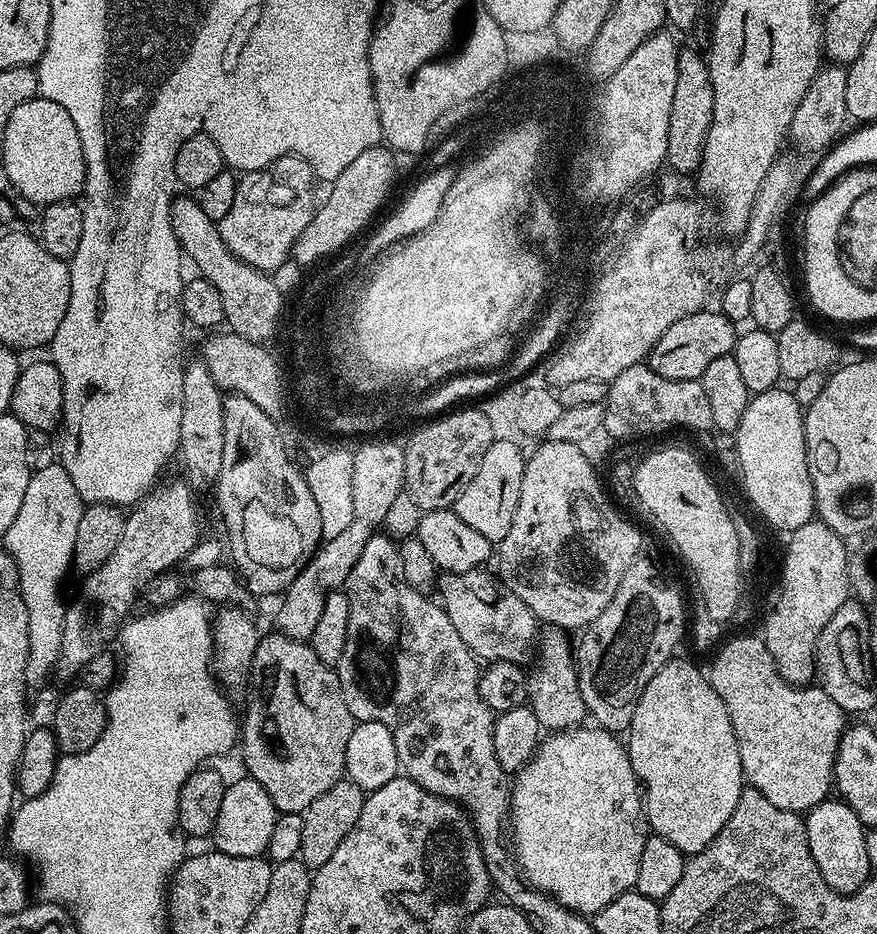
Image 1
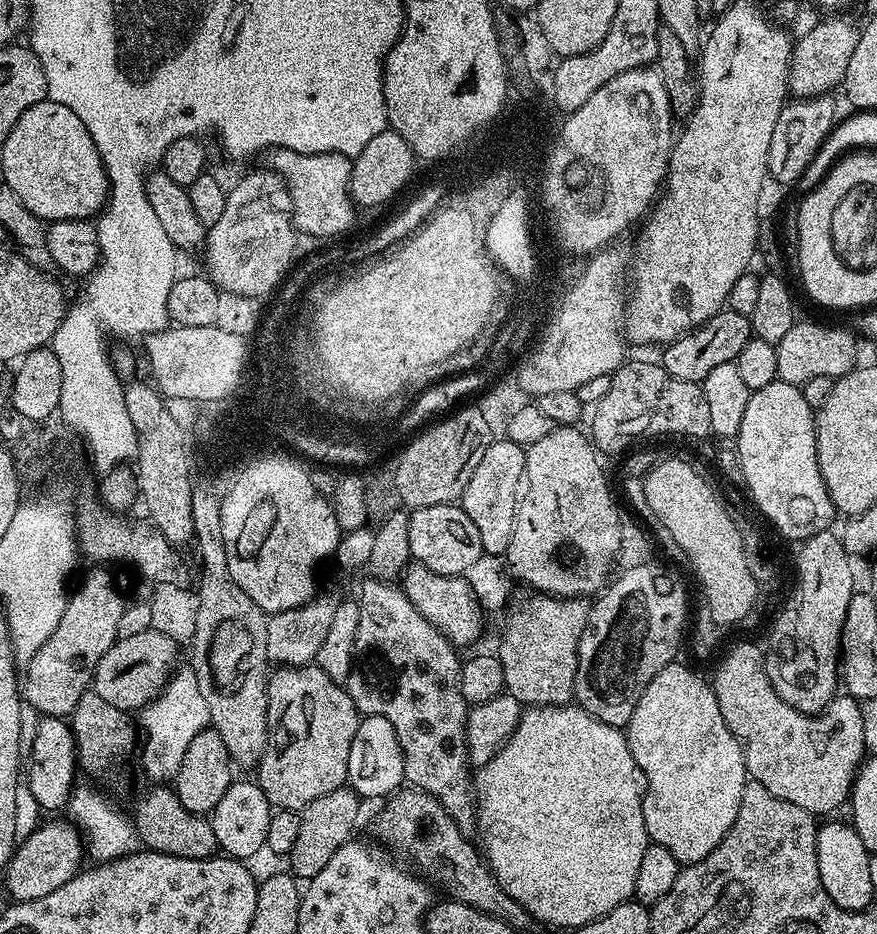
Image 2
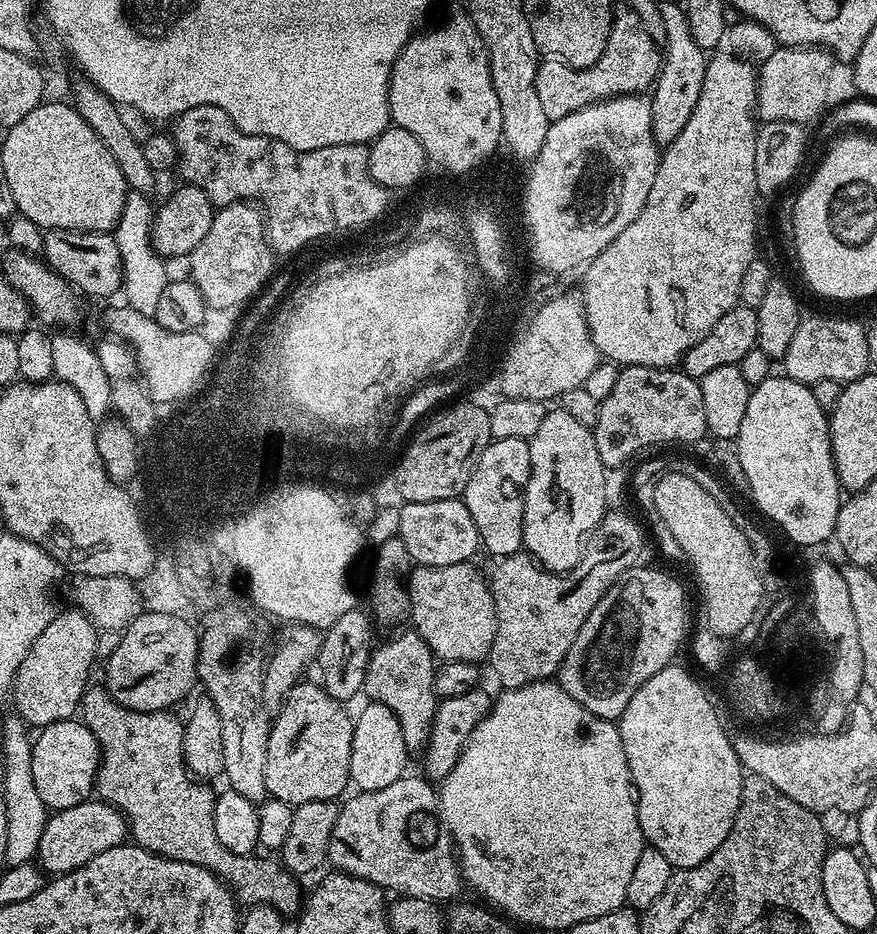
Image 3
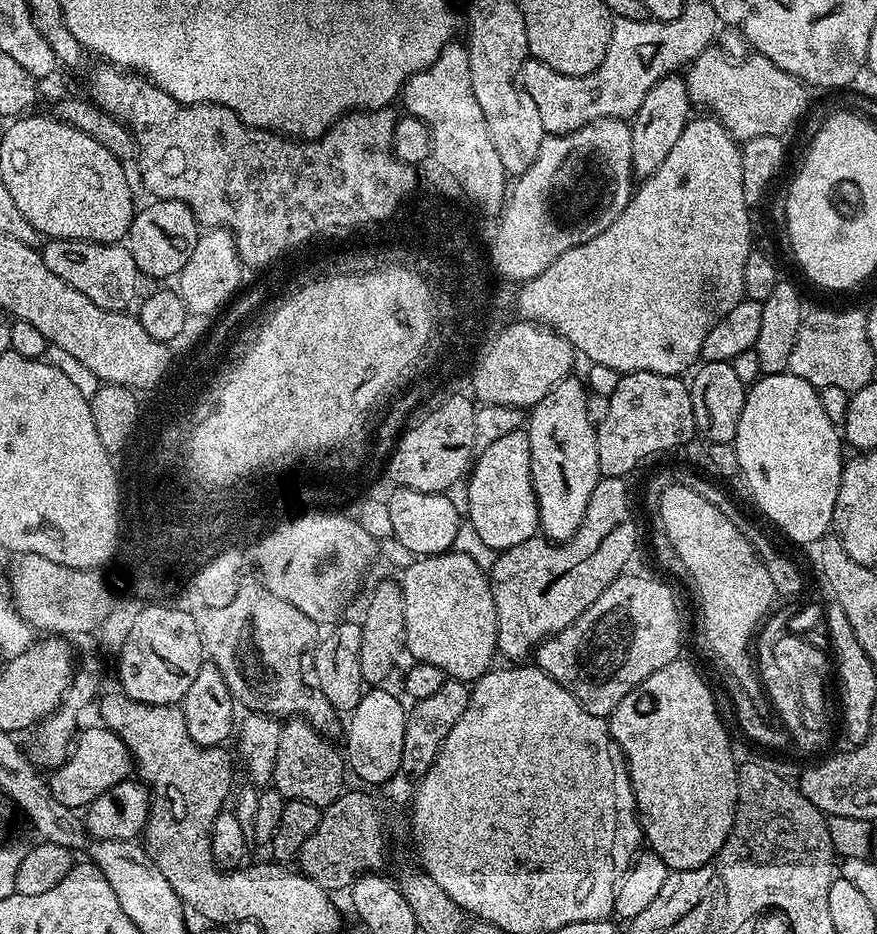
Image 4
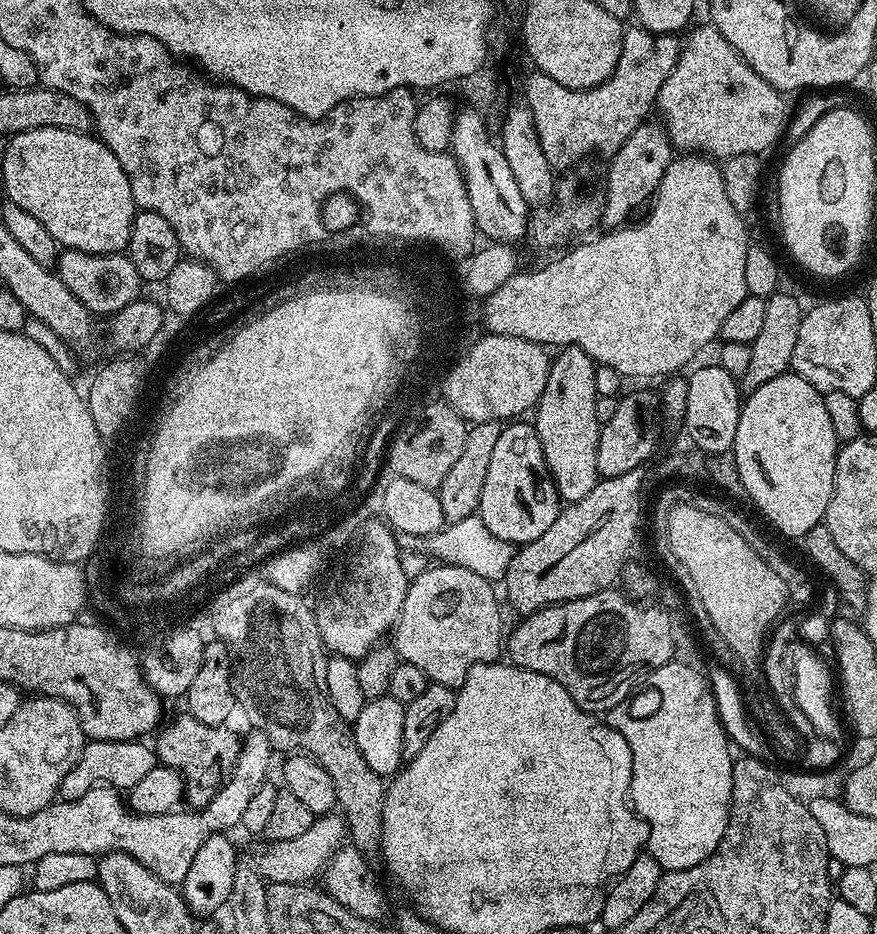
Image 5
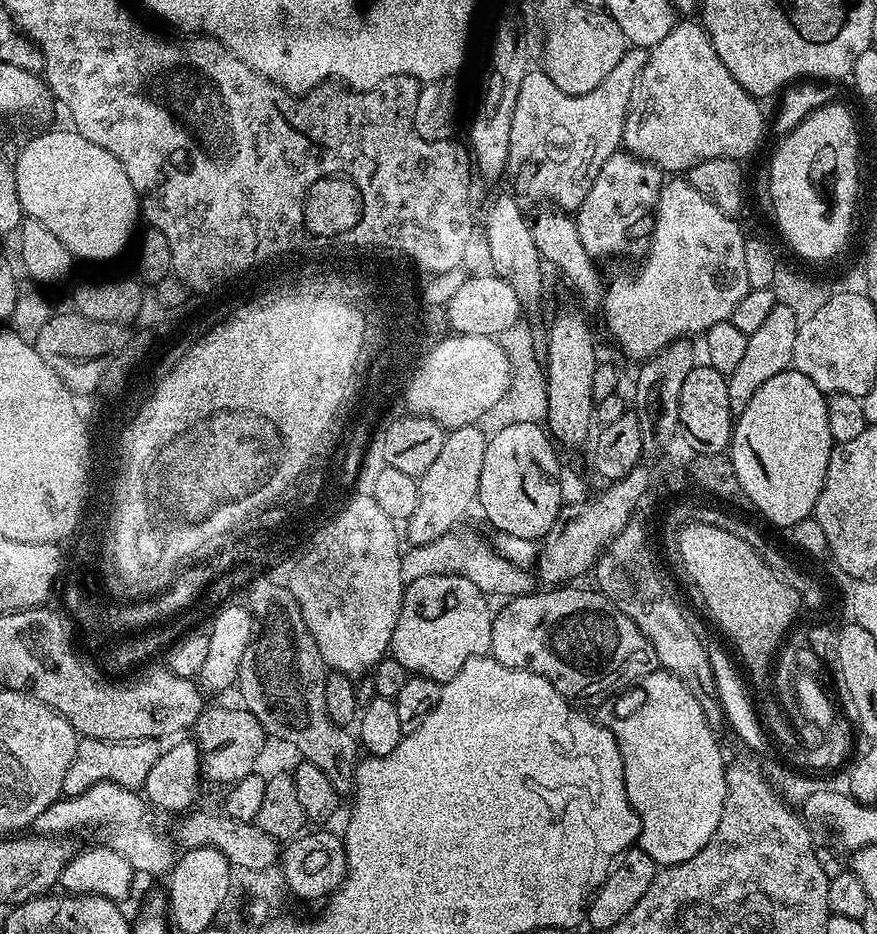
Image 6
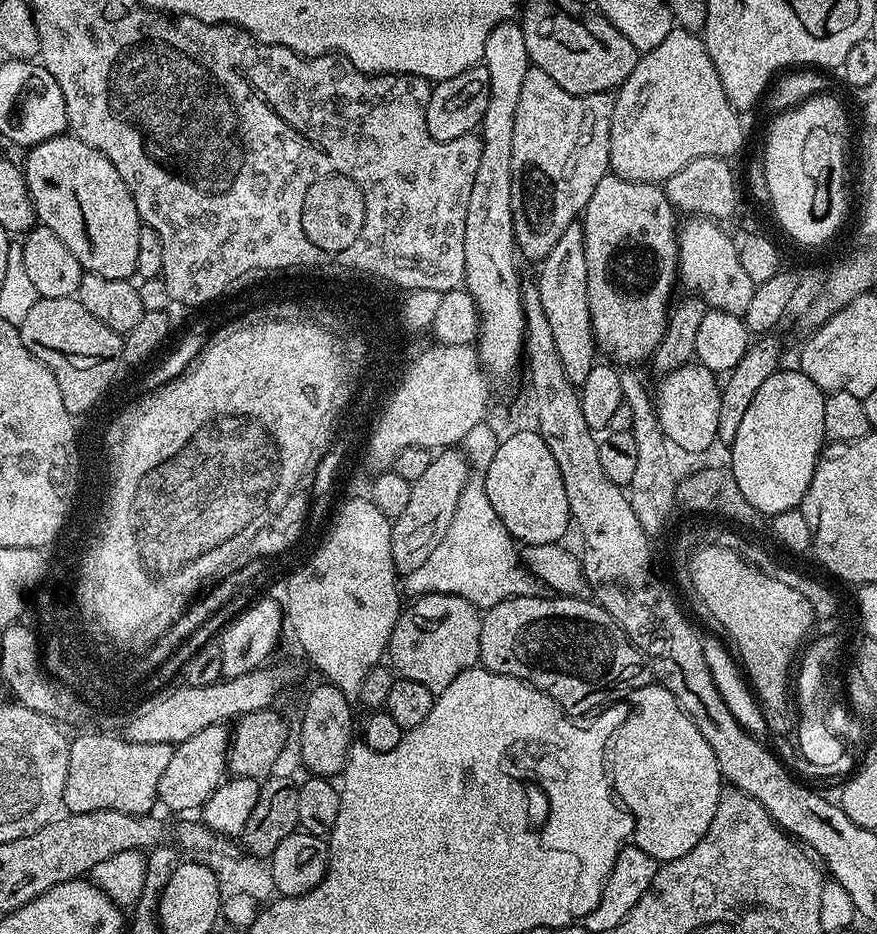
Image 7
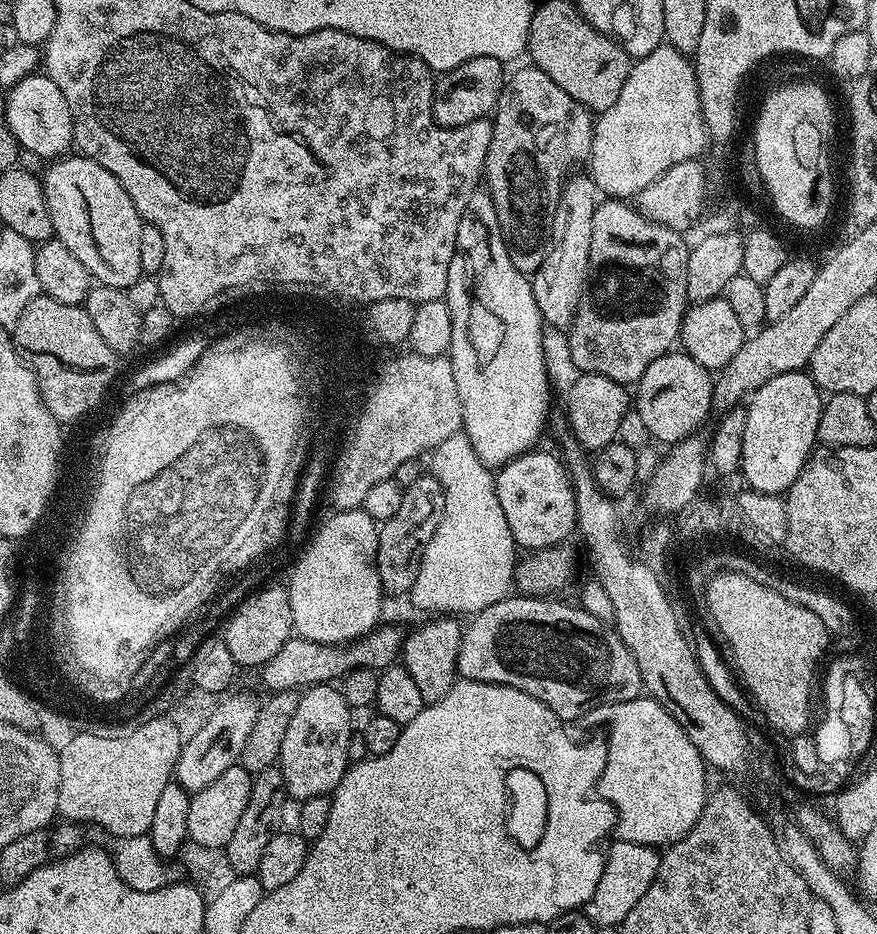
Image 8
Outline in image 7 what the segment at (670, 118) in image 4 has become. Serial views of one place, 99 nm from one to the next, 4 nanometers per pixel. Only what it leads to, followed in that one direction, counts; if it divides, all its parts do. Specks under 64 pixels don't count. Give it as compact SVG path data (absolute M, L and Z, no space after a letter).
M615 174L604 176L602 182L598 182L598 187L595 188L594 194L590 194L590 202L583 210L582 223L584 226L584 254L586 256L587 278L592 282L596 280L596 275L598 275L607 292L603 296L602 301L596 300L594 296L588 299L588 309L590 310L590 318L592 319L592 337L595 340L597 349L603 355L605 352L609 356L605 357L613 365L640 366L643 360L644 363L651 361L658 342L662 342L662 334L668 325L670 305L673 303L672 283L675 285L678 280L678 224L672 221L672 216L674 217L674 209L667 196L665 196L663 187L660 184L643 184L637 180L624 180Z

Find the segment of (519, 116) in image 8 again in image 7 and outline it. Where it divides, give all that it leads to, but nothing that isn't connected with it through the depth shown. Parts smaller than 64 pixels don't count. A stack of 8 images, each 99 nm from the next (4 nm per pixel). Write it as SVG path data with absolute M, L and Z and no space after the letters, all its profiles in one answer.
M529 67L526 78L522 82L522 94L518 94L518 110L514 114L514 138L512 142L512 185L510 186L510 206L512 207L512 235L516 237L516 246L521 257L524 256L533 262L539 262L544 259L546 254L562 238L562 230L566 226L573 224L583 213L584 208L590 202L590 194L598 187L598 182L602 182L604 176L609 175L610 165L608 154L610 140L608 138L608 126L612 119L612 104L610 103L609 93L595 92L589 96L569 96L567 92L562 91L559 86L553 82L541 68Z

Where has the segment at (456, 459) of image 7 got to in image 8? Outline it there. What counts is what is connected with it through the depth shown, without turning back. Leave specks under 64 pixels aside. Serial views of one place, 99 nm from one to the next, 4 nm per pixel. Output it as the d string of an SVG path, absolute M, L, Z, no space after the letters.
M422 474L410 487L404 489L402 506L394 513L394 518L383 521L379 525L377 538L376 568L380 576L383 591L390 597L403 597L414 586L414 578L418 578L418 566L422 562L422 554L434 538L434 530L438 530L438 522L442 522L444 509L444 491L431 474Z

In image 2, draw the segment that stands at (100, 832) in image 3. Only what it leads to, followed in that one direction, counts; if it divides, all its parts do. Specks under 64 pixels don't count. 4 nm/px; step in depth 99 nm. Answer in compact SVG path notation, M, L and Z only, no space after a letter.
M56 818L49 820L52 820L49 824L41 823L29 837L17 843L8 867L3 869L2 888L13 901L33 900L51 894L58 890L58 886L66 886L85 863L86 845L80 829L68 822L59 824Z

